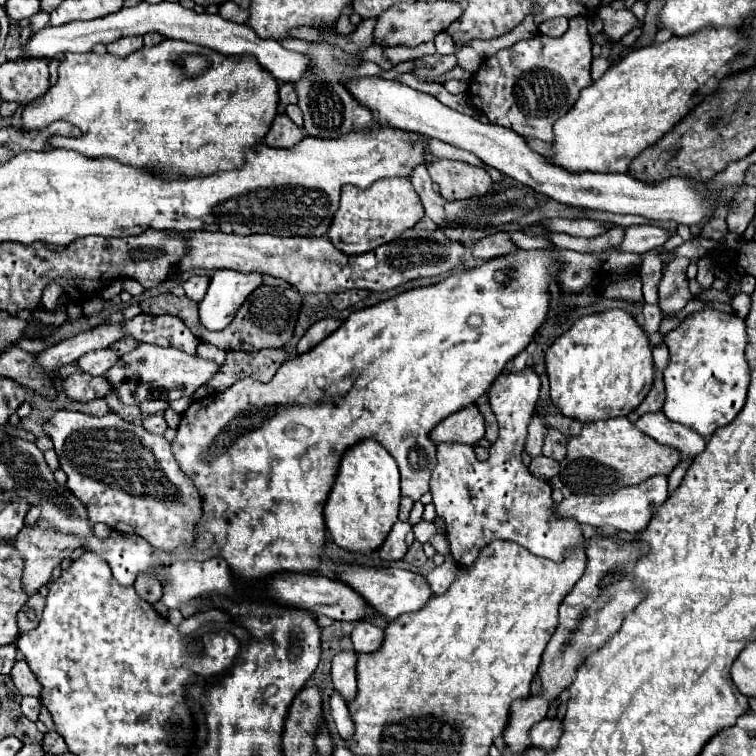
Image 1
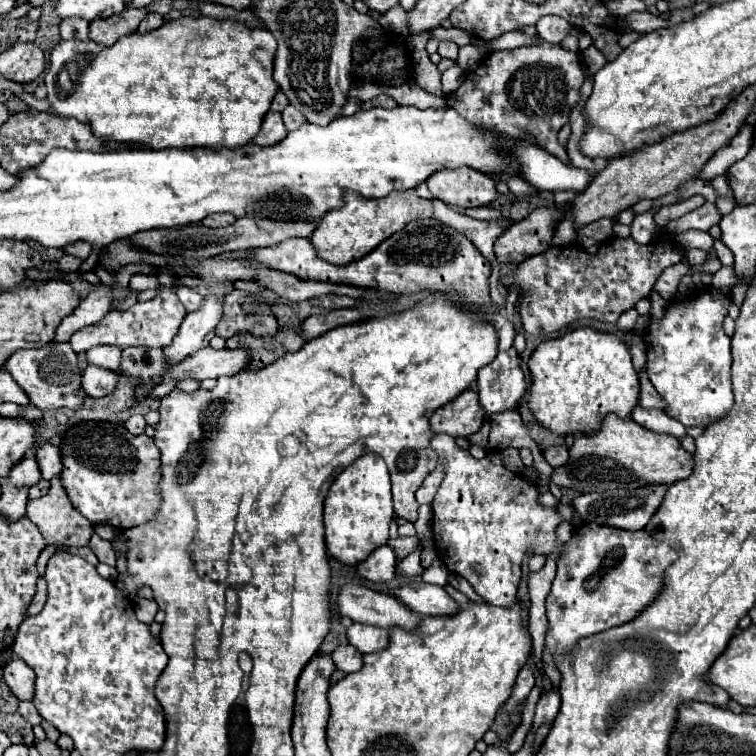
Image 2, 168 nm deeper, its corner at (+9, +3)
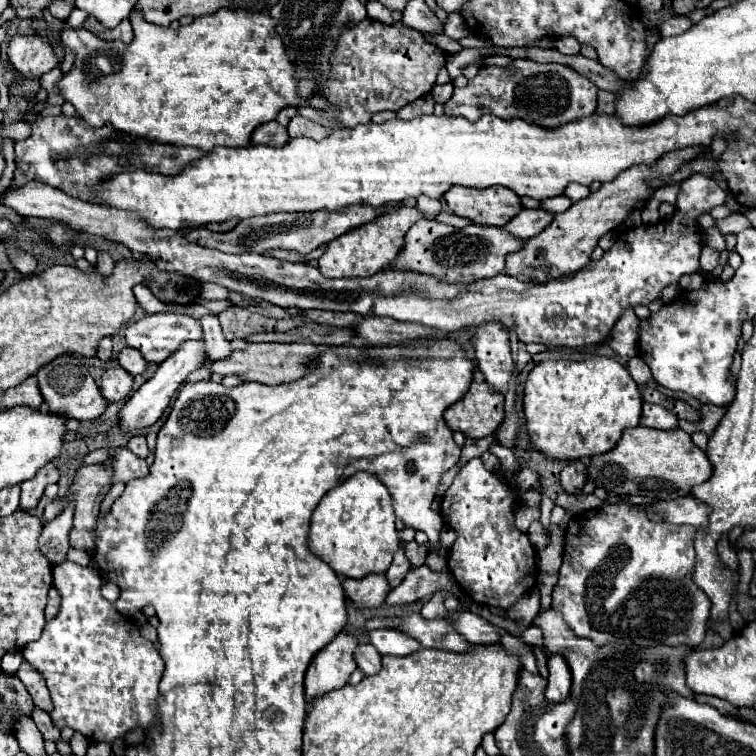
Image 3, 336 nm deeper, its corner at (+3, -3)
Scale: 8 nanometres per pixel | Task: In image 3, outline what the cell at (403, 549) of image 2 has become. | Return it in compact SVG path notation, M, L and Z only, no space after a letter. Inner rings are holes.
M400 548L400 550L394 554L394 562L392 562L392 566L388 568L388 572L386 572L386 578L388 578L388 582L390 582L390 588L396 588L396 586L404 580L404 576L408 574L408 570L410 570L410 562L408 562L408 558L404 556L404 548Z

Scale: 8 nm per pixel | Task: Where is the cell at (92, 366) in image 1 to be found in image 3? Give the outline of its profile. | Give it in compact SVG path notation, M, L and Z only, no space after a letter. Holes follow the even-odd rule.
M126 348L124 352L120 352L118 364L120 364L124 370L128 370L132 376L142 374L142 372L146 370L146 360L144 360L144 356L140 354L140 350L136 350L136 348Z

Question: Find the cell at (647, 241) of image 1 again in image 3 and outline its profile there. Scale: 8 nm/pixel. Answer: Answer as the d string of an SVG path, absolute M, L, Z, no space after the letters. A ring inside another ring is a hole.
M732 214L724 220L716 220L716 228L722 232L722 234L738 234L740 230L746 230L750 228L752 224L746 220L744 214Z

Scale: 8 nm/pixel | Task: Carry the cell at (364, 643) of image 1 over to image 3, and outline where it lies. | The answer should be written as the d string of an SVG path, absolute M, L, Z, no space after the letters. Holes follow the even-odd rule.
M372 630L370 632L370 642L376 646L376 650L382 656L384 654L408 656L408 654L422 648L414 638L410 638L406 634L400 634L400 630Z

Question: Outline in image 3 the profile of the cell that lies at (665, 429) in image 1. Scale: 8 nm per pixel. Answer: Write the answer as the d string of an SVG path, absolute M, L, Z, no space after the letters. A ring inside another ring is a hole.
M644 402L642 406L642 418L640 418L642 426L648 428L658 428L658 430L674 430L678 426L678 418L672 416L668 410L664 410L662 406Z

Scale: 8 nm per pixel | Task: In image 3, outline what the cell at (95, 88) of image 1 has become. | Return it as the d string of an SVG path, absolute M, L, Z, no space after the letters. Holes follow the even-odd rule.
M224 8L216 14L200 16L192 24L180 26L176 30L146 22L136 9L130 13L129 20L134 32L130 44L118 40L104 42L86 28L74 30L66 22L60 32L64 46L76 54L76 60L72 70L58 82L58 88L92 126L104 126L110 122L116 130L134 136L176 146L194 146L210 152L216 146L250 146L250 134L254 128L274 120L282 108L302 106L300 96L296 94L294 66L288 62L284 44L276 34L276 20L264 10L250 12L244 8ZM98 78L104 78L108 84L106 96L94 96L90 92L90 82Z

